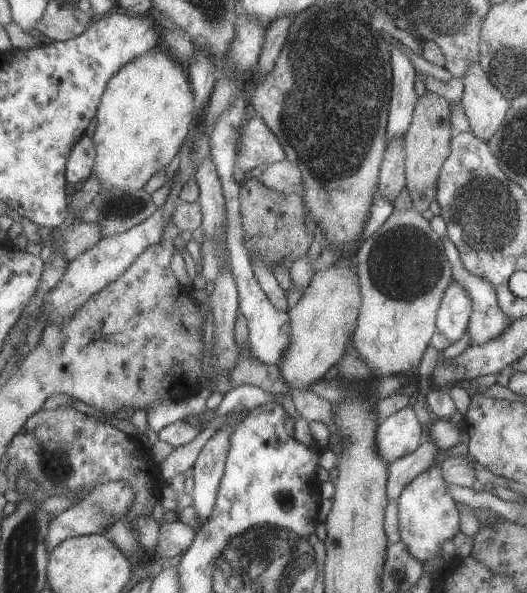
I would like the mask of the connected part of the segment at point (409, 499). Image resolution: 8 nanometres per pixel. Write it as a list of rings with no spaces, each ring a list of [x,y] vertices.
[[[439,450],[433,464],[427,472],[421,472],[413,482],[409,482],[397,499],[399,505],[399,530],[401,542],[407,546],[407,552],[417,558],[421,564],[439,558],[441,546],[460,531],[460,514],[455,500],[449,492],[441,472],[441,462],[449,457],[447,450]]]

